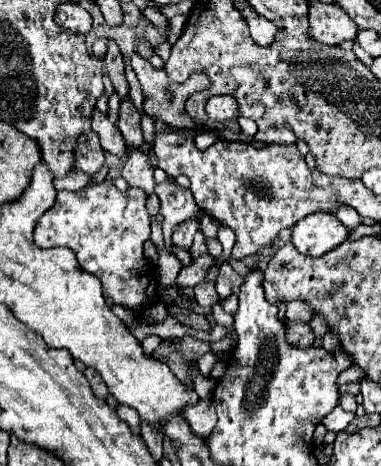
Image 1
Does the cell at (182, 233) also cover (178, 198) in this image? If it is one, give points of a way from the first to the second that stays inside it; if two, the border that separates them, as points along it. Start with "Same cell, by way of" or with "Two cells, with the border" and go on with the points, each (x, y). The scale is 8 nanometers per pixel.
Two cells, with the border (174, 245), (172, 241), (173, 228), (181, 222), (186, 222), (191, 220), (191, 218), (198, 218)

